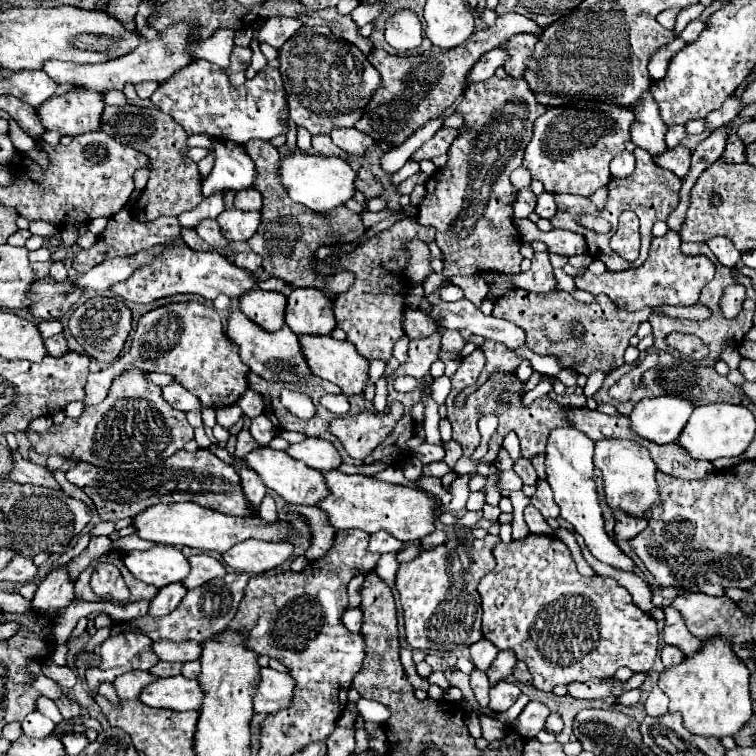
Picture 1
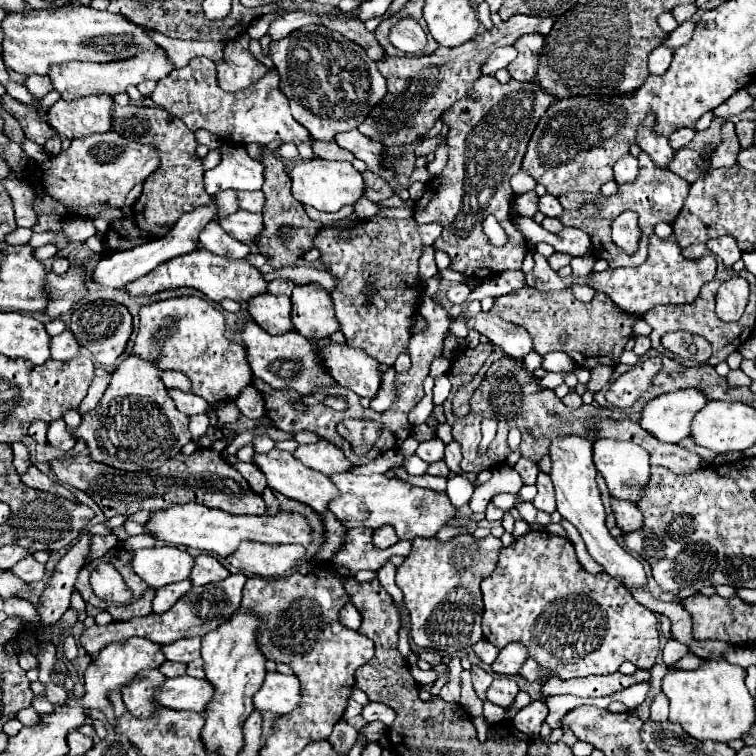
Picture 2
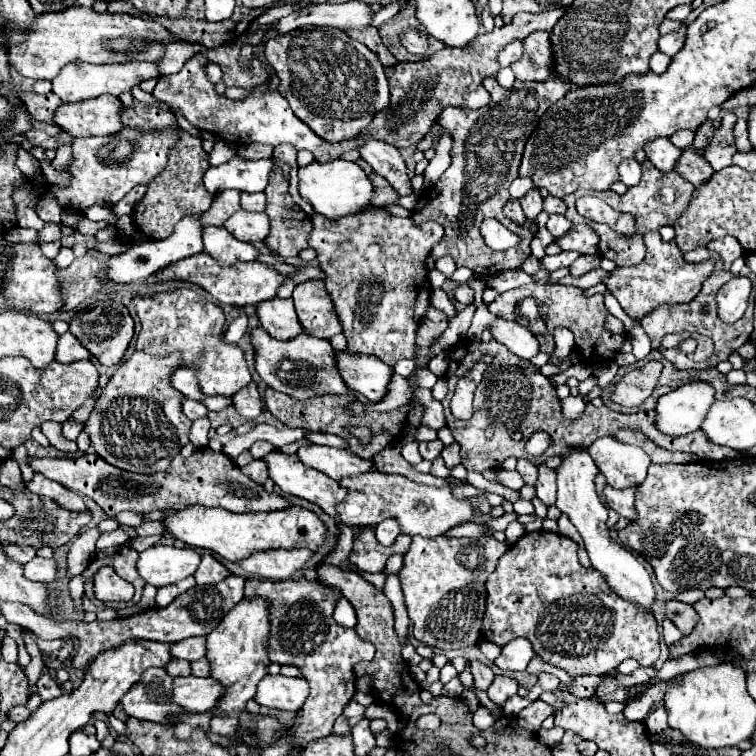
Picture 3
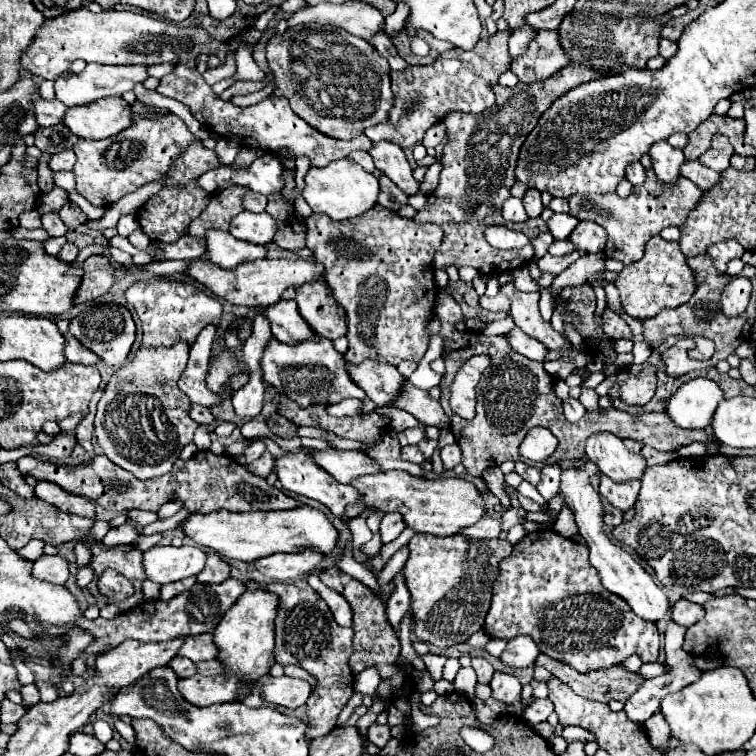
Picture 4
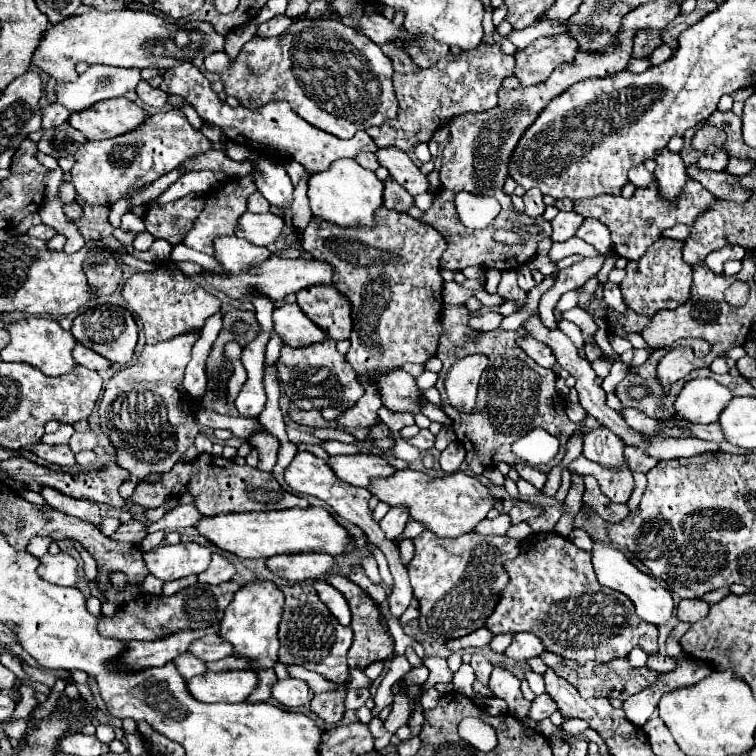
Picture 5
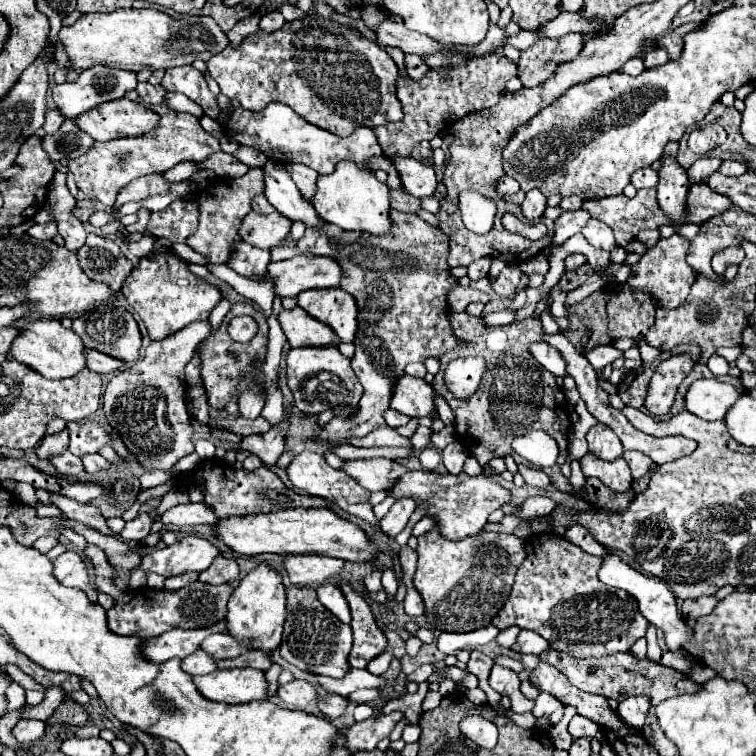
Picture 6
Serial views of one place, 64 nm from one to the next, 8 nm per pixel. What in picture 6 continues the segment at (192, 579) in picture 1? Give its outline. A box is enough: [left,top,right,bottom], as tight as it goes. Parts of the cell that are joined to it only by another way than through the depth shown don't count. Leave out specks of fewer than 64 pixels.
[200,556,238,584]

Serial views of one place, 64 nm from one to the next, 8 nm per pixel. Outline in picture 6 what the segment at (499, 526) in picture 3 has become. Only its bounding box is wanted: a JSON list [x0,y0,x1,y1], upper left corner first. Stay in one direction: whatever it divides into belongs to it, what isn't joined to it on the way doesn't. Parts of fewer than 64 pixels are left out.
[514,496,556,518]

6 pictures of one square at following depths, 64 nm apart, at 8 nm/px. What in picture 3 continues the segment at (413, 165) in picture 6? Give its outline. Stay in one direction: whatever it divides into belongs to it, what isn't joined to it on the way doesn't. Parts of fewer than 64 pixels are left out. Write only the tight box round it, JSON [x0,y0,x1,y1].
[356,134,412,196]

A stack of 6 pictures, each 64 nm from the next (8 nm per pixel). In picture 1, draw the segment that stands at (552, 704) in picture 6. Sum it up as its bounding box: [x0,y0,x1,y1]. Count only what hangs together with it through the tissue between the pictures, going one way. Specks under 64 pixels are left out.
[512,702,550,738]

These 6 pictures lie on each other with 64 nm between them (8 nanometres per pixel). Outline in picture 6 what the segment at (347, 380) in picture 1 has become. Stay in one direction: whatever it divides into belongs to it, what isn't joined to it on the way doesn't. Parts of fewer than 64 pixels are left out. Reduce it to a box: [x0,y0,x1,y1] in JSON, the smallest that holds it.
[390,374,436,418]

